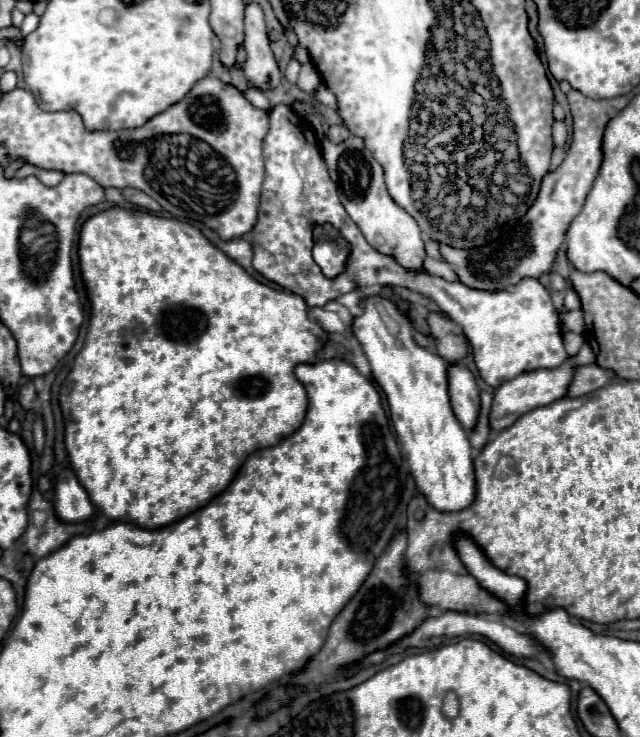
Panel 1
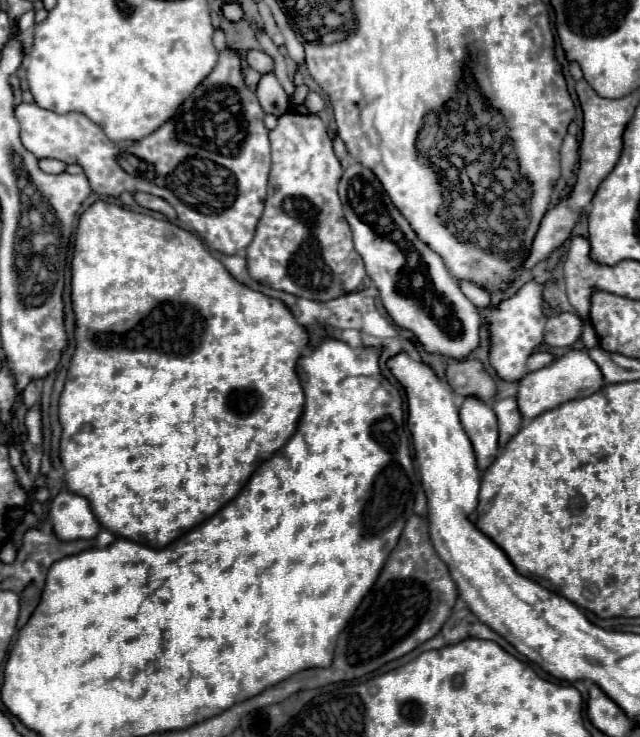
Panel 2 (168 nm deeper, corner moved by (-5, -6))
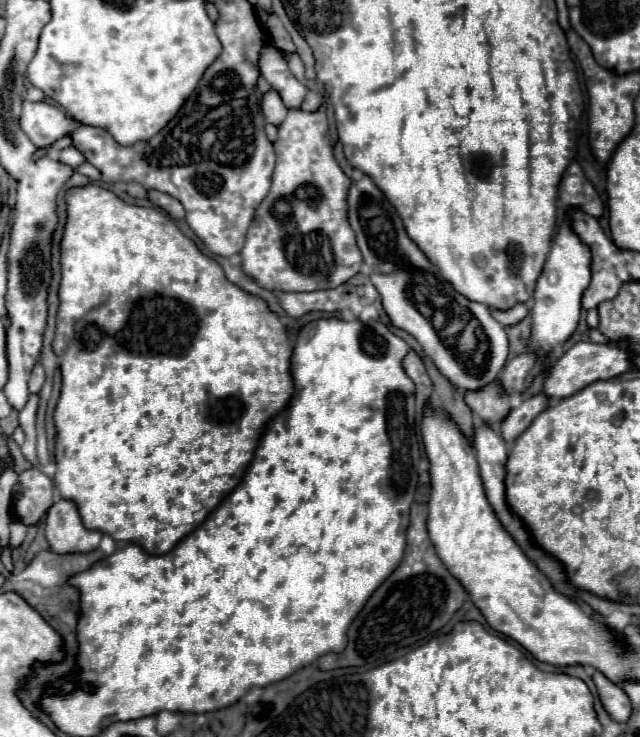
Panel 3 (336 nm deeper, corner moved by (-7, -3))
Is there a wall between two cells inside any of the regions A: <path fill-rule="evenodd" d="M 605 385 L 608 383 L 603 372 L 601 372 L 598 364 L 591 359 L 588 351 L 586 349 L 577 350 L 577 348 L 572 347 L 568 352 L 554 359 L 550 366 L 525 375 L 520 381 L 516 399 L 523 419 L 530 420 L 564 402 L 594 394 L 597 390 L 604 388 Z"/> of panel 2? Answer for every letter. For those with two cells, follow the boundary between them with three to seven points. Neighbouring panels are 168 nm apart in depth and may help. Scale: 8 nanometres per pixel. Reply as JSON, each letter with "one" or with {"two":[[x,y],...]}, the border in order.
{"A":"one"}

